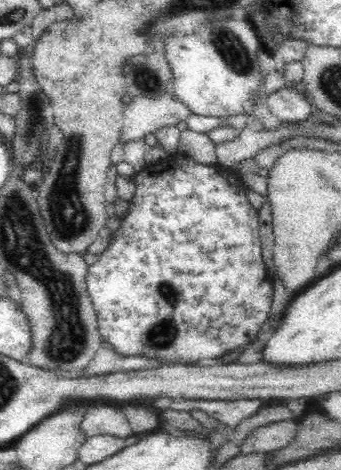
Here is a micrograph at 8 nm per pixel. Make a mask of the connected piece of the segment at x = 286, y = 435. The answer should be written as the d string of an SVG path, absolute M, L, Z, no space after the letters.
M295 419L275 422L267 426L261 426L249 433L240 446L240 454L253 454L255 452L267 452L285 448L291 444L298 429L298 421Z

